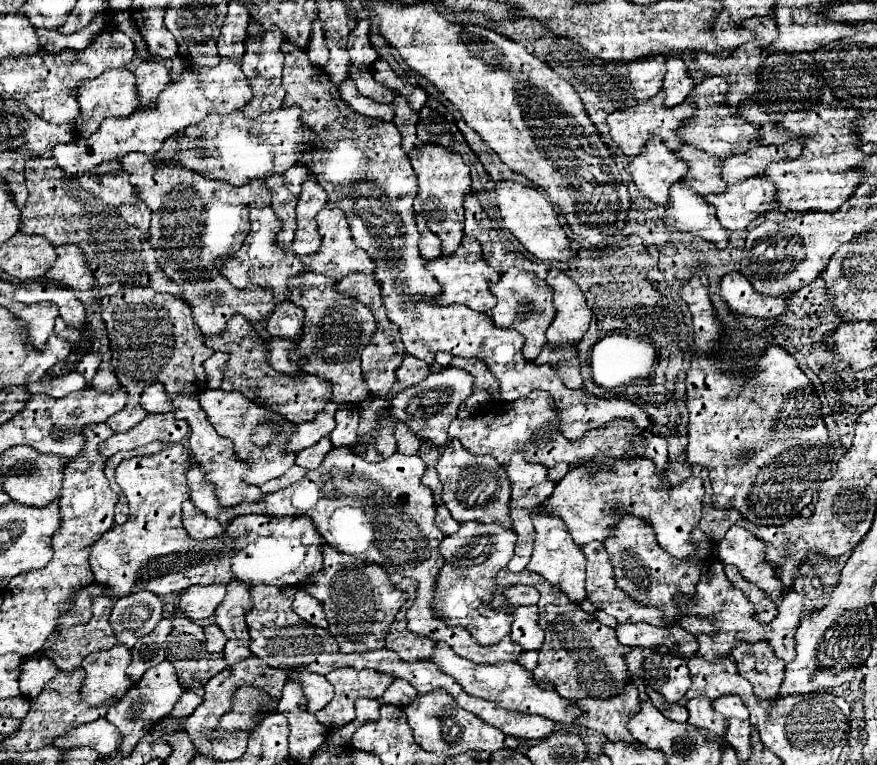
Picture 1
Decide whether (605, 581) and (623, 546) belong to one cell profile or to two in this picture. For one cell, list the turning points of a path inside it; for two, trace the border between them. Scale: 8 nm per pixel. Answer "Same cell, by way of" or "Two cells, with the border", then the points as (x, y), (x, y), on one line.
Two cells, with the border (604, 542), (607, 553), (611, 556), (611, 561), (613, 562), (617, 587), (625, 591), (633, 601), (636, 601), (636, 604), (654, 607)

